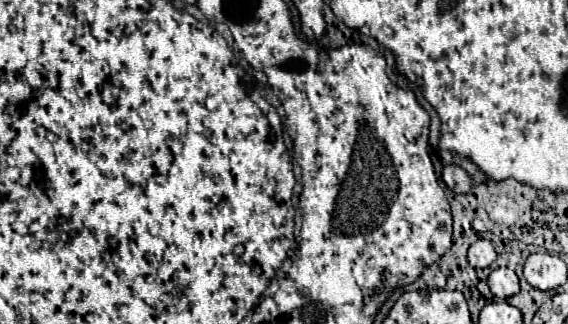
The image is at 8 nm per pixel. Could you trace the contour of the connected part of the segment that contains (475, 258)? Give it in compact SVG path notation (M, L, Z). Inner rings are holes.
M476 240L468 248L468 262L474 268L488 268L496 260L496 250L490 240Z

